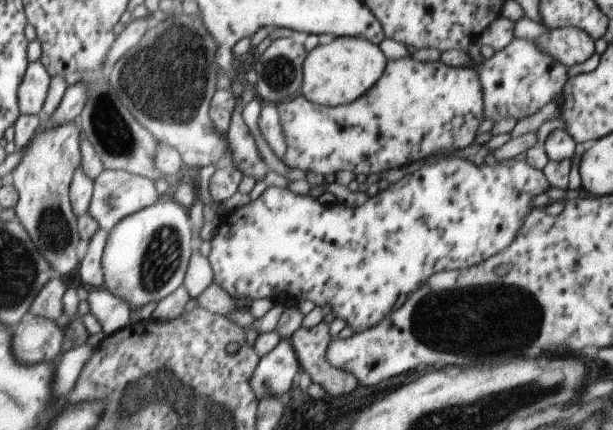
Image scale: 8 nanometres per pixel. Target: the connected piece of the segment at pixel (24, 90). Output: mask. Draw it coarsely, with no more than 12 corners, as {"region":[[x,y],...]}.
{"region":[[42,60],[21,87],[21,113],[41,115],[52,85]]}

